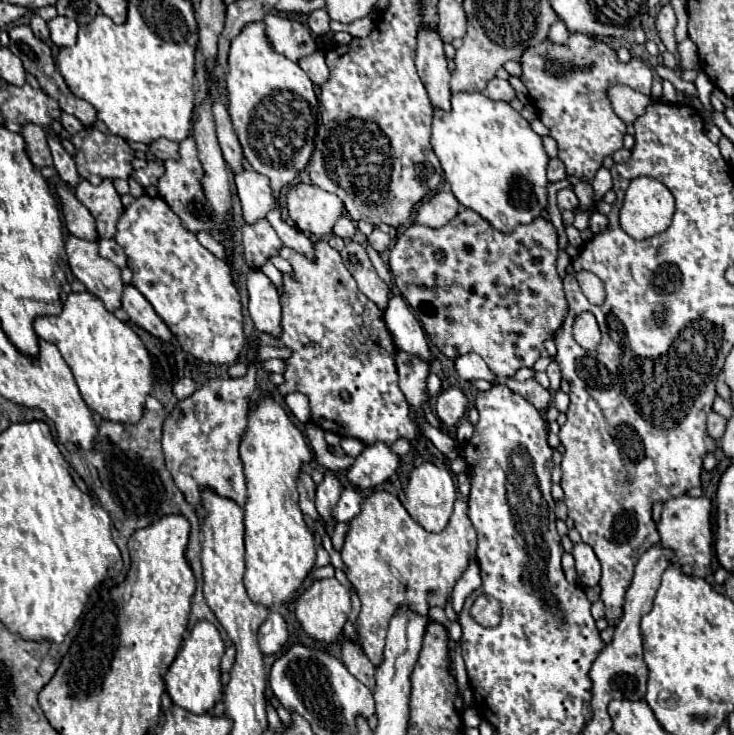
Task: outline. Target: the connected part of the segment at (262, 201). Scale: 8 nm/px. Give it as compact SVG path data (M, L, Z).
M245 169L241 175L235 175L237 195L243 205L243 217L247 223L255 223L257 219L263 219L267 211L273 207L273 195L269 187L269 179L265 175Z

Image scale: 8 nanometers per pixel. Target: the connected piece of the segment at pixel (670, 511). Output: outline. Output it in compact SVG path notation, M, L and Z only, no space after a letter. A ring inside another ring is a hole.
M675 497L669 499L663 507L661 521L657 523L661 535L659 547L681 549L681 557L673 555L673 563L685 571L685 575L705 577L711 571L713 557L713 535L711 535L711 501L707 497Z

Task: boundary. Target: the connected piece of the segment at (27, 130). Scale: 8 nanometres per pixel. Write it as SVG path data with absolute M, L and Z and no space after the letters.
M25 125L21 133L23 133L23 137L25 137L27 153L29 153L31 161L33 161L37 167L53 165L49 147L47 147L47 135L45 135L45 129L39 127L39 125Z

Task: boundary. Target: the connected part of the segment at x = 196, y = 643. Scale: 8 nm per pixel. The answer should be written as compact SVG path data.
M197 621L183 641L175 661L165 673L165 689L171 701L191 713L207 713L221 699L221 683L219 683L219 661L225 653L225 643L217 631L217 627L209 621Z

